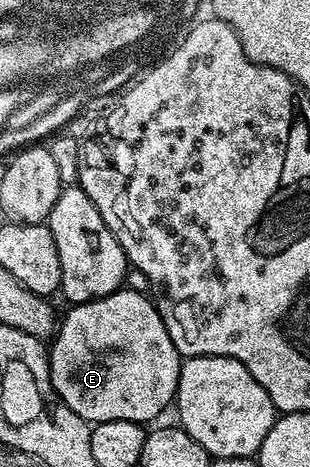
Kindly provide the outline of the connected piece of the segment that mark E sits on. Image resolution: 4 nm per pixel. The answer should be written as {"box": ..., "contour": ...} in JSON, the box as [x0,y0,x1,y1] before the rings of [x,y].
{"box":[48,289,182,425],"contour":[[[121,289],[110,293],[101,299],[95,299],[89,303],[78,303],[69,306],[68,312],[63,312],[62,318],[59,320],[56,333],[50,340],[50,350],[48,351],[48,368],[50,369],[50,377],[54,389],[58,393],[58,397],[66,405],[70,405],[70,409],[74,409],[74,413],[78,413],[78,417],[82,417],[89,425],[97,423],[105,423],[106,421],[134,421],[141,425],[148,425],[151,419],[156,419],[164,410],[169,410],[170,404],[176,398],[176,386],[180,380],[180,365],[182,356],[180,350],[174,345],[174,341],[170,341],[170,333],[166,329],[166,325],[162,321],[162,317],[158,313],[155,302],[147,294],[139,295],[136,291],[128,291],[129,289]]]}

